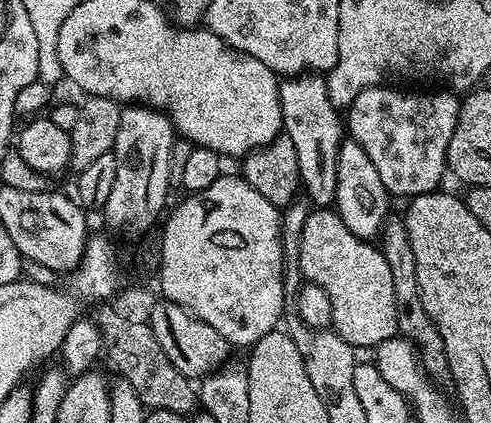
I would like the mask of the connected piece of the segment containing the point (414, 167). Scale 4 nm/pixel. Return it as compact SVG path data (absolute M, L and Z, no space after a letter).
M385 84L358 92L346 107L346 130L351 141L362 144L362 152L370 156L389 195L401 194L404 200L411 200L418 194L431 194L441 189L461 99L448 88L440 88L444 90L433 94L415 94L412 90L395 90L394 87Z

